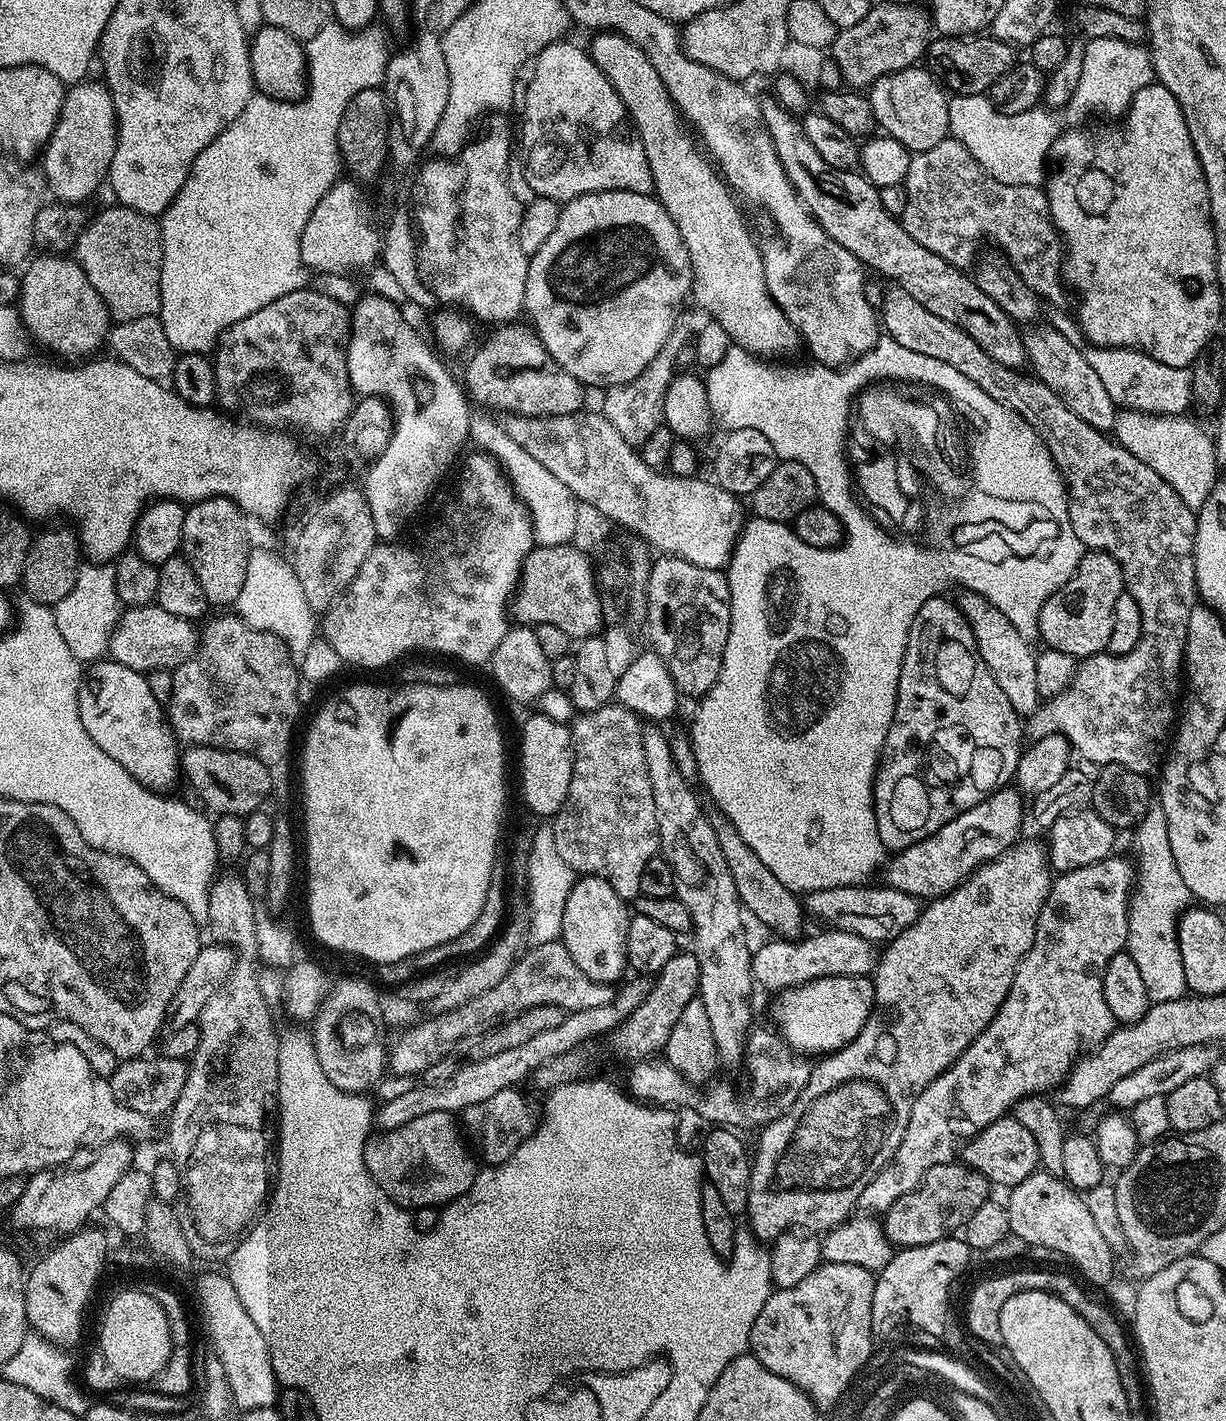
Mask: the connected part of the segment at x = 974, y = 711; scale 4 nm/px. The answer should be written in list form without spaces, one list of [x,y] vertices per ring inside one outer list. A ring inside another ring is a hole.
[[[943,595],[930,598],[918,610],[910,626],[906,654],[898,678],[898,694],[894,718],[886,734],[876,781],[872,787],[878,834],[885,849],[909,848],[914,842],[934,834],[958,814],[970,810],[990,793],[1003,788],[1015,777],[1020,761],[1022,718],[1010,706],[1010,698],[1002,694],[1002,686],[994,682],[994,674],[976,653],[972,627],[960,612],[959,603],[952,604]]]

